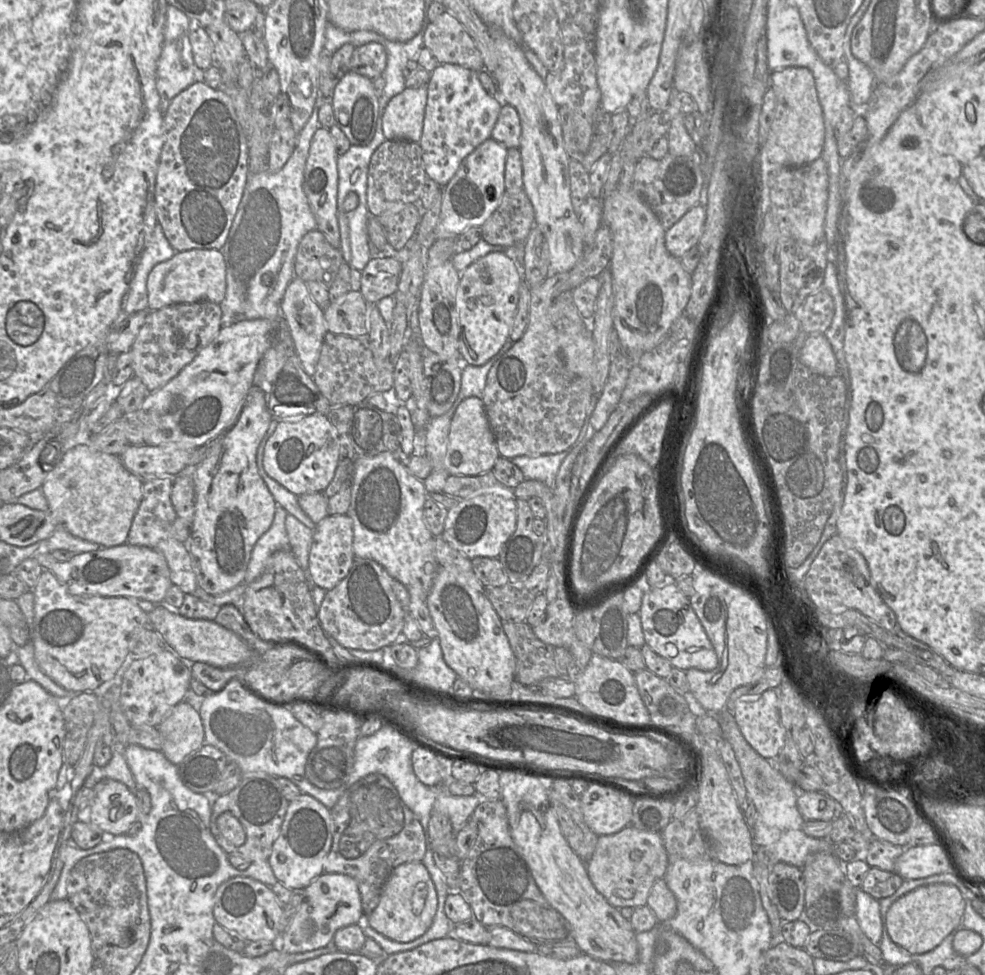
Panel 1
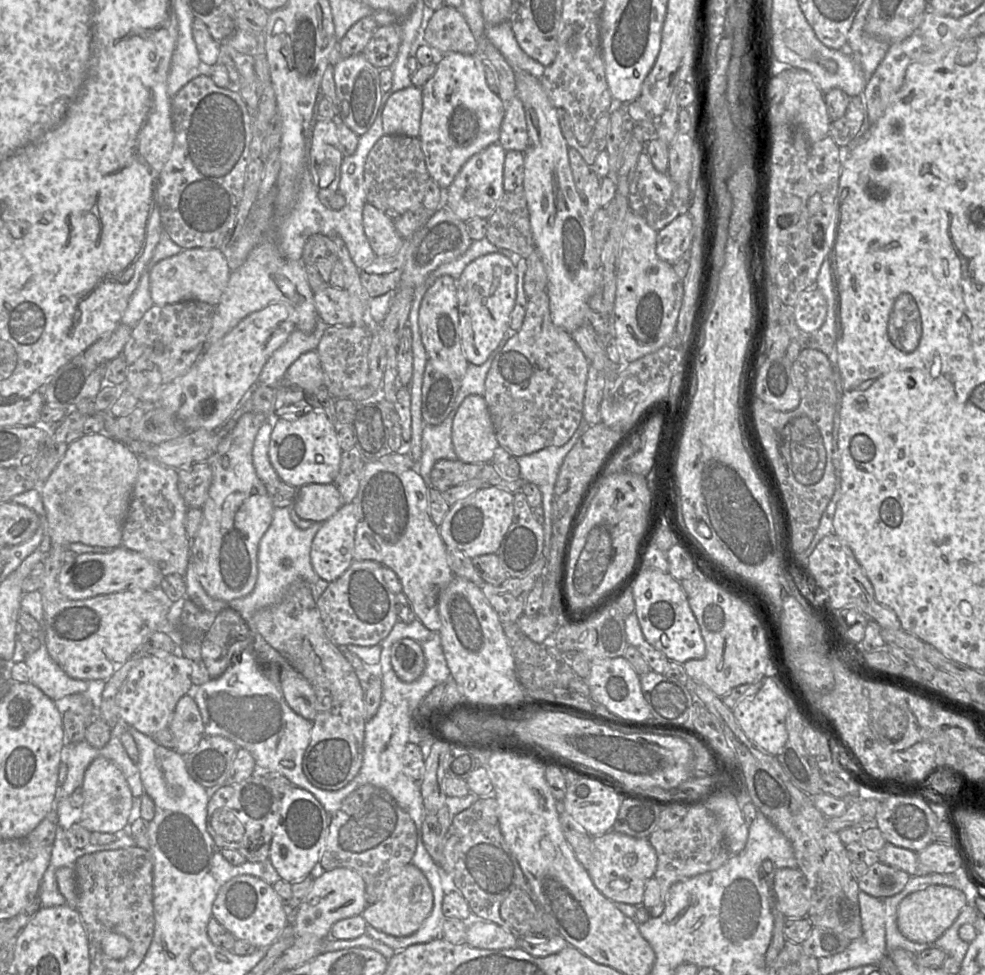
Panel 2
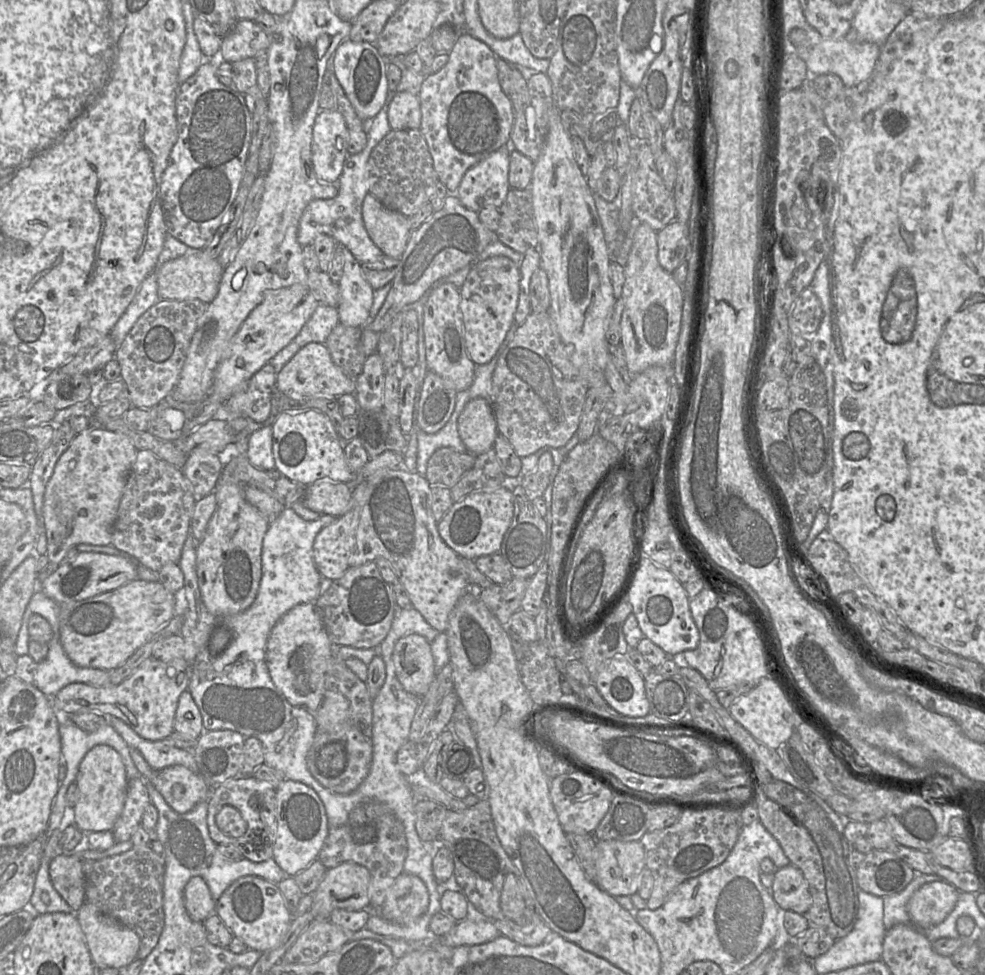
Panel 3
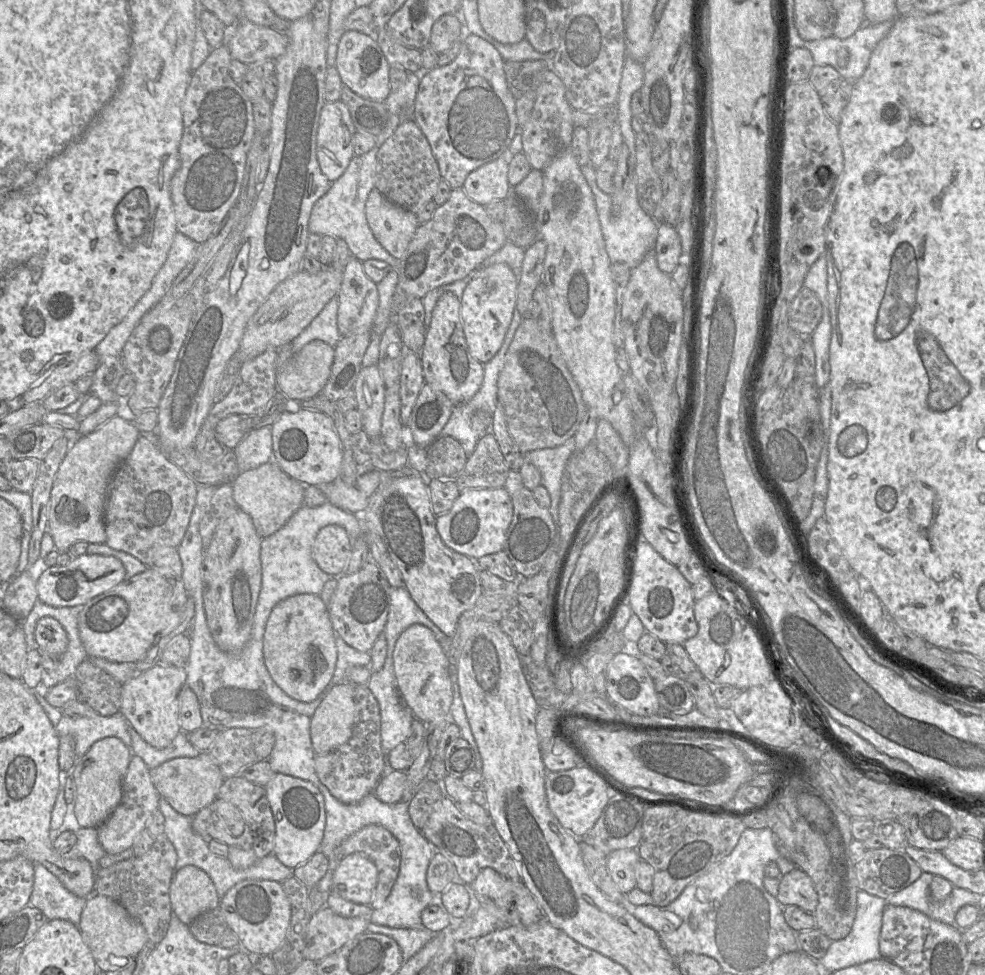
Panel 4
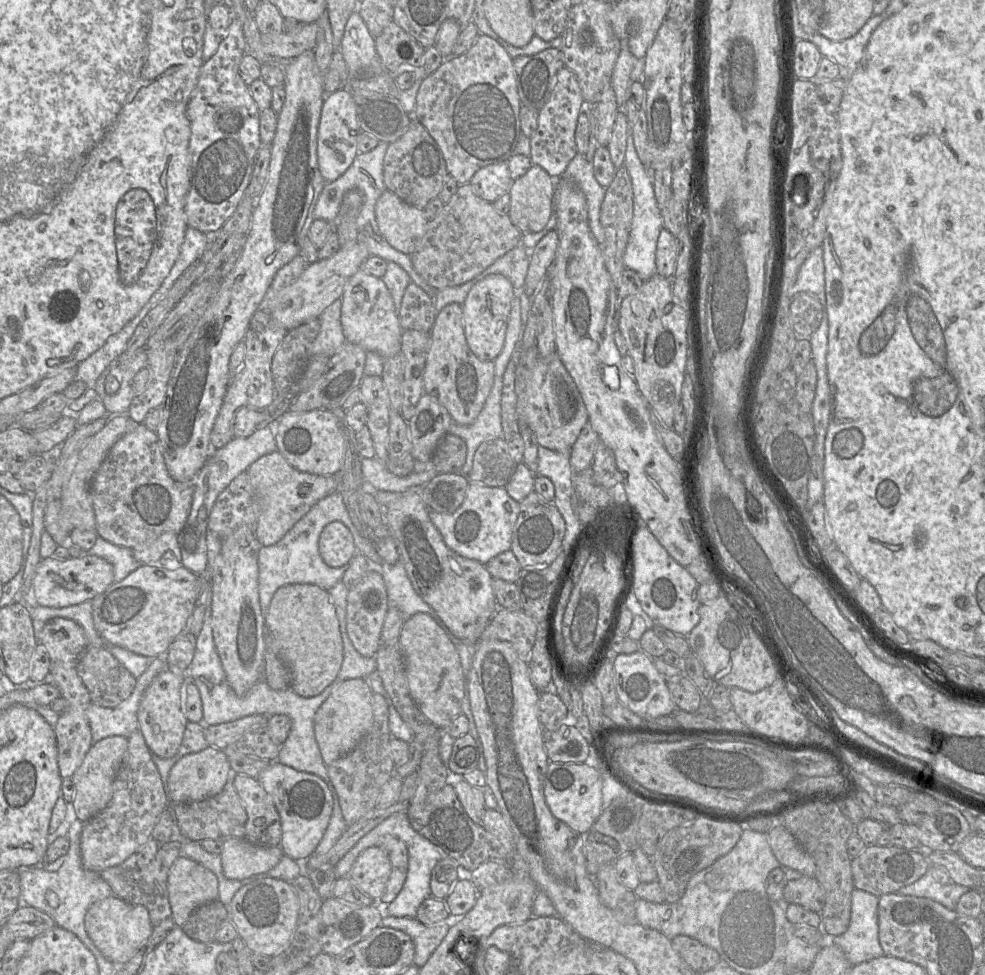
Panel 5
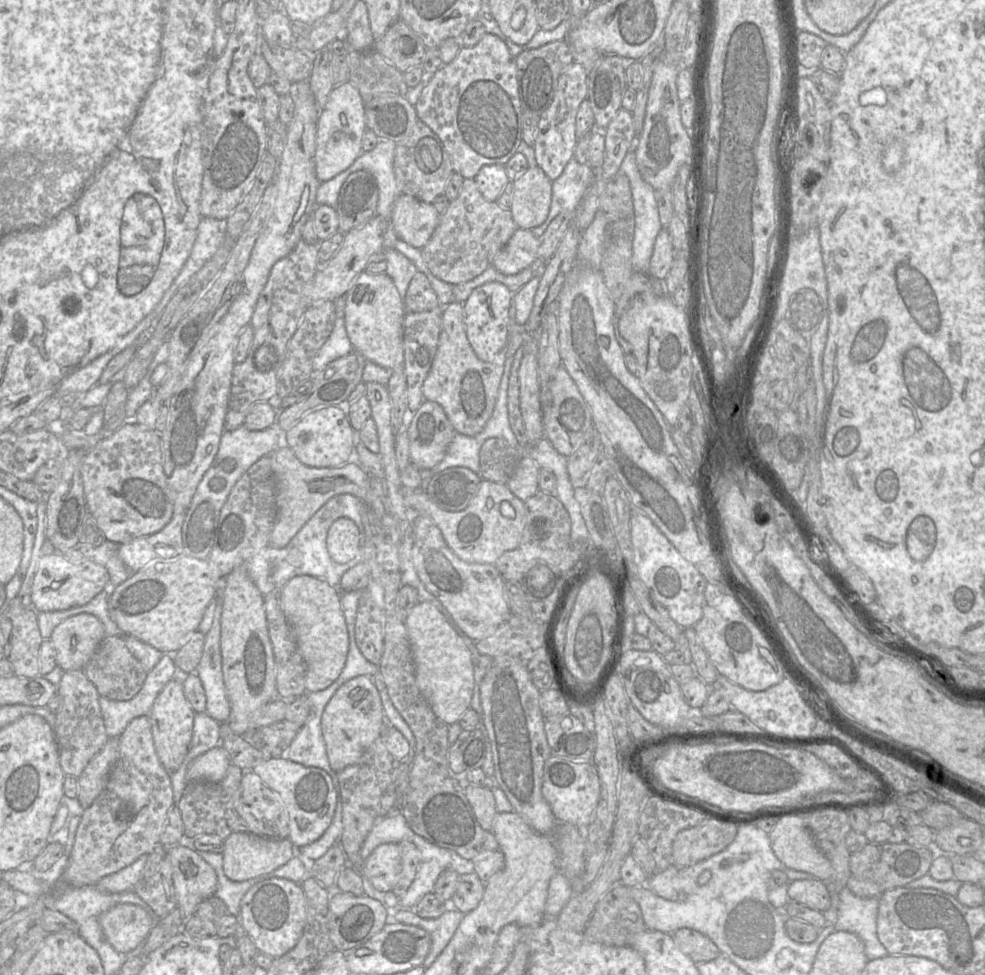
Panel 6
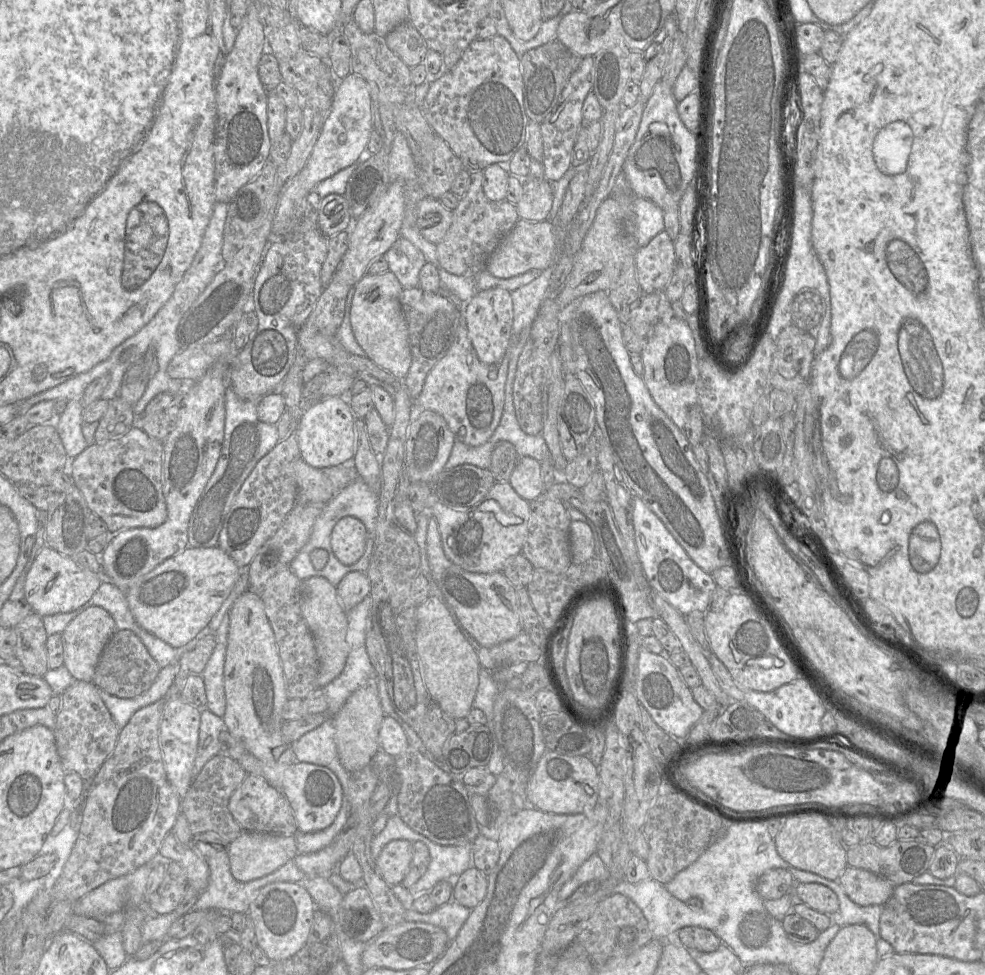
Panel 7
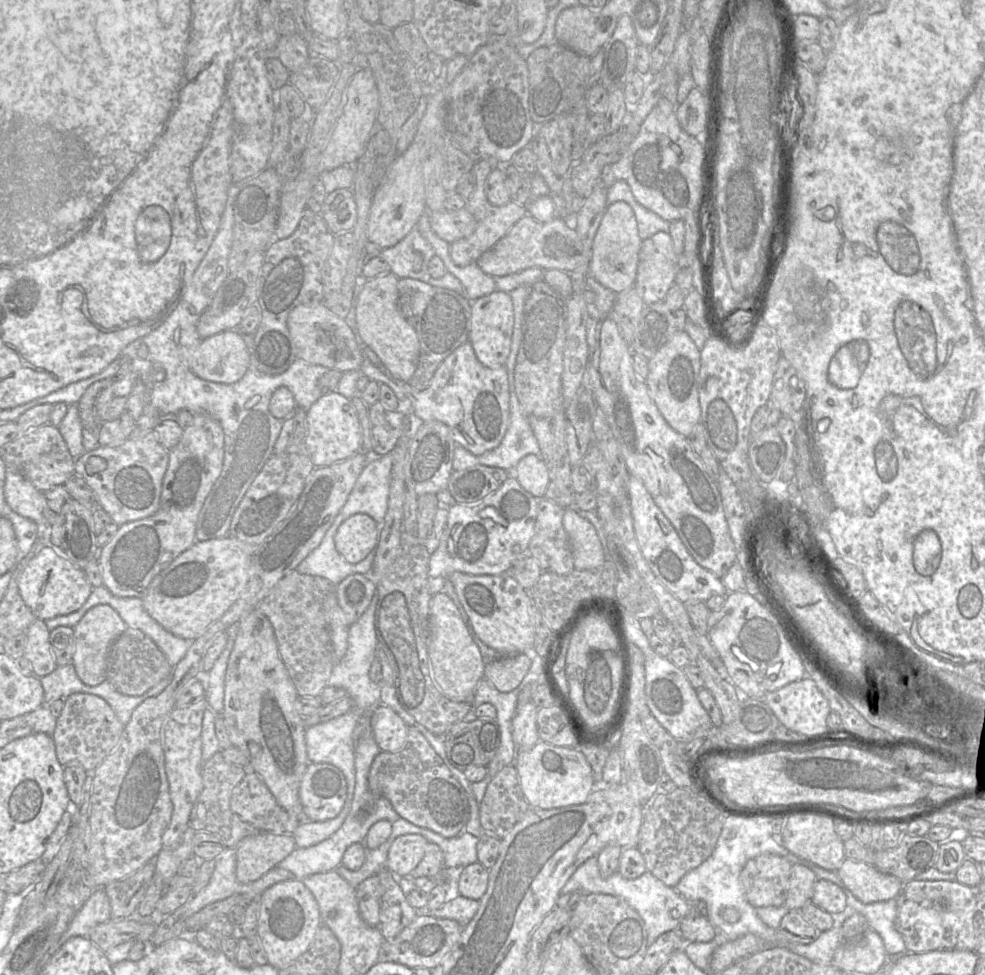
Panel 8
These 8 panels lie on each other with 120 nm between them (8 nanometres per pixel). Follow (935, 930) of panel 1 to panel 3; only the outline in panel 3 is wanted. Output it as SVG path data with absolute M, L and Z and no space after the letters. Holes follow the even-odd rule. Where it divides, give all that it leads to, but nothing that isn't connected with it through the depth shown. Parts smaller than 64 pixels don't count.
M946 881L929 882L914 892L907 903L911 920L923 928L943 922L954 909L960 891Z

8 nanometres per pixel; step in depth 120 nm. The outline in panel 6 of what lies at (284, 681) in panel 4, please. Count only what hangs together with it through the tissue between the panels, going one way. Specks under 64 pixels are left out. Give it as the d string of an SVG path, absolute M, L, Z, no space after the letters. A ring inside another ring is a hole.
M296 576L281 589L280 607L306 665L306 691L326 689L340 676L349 650L349 636L339 589L313 576Z

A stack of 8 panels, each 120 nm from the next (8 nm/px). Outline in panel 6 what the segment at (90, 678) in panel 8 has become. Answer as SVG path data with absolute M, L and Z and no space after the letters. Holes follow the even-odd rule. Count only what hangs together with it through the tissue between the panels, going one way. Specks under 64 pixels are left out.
M92 614L65 619L49 638L56 652L56 665L63 671L83 670L105 636L103 623Z

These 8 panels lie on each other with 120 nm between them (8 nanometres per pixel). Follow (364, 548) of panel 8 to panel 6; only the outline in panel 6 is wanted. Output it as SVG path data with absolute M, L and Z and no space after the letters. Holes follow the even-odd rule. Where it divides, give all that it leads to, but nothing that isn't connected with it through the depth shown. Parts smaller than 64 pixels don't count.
M342 517L332 523L326 538L326 547L332 560L346 564L356 556L360 546L361 535L351 519Z

